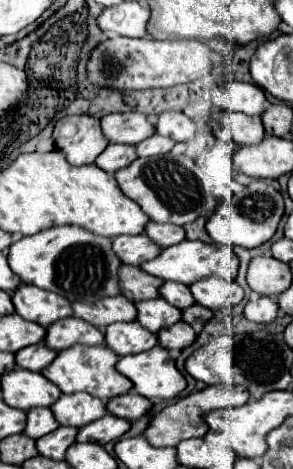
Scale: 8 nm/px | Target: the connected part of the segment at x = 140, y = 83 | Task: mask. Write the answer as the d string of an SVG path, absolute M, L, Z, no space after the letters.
M113 37L99 43L89 59L87 59L87 79L89 83L97 83L97 87L115 87L117 91L143 91L157 87L175 87L181 83L191 83L207 73L209 67L209 47L201 41L155 41L155 39L131 39L131 37Z

